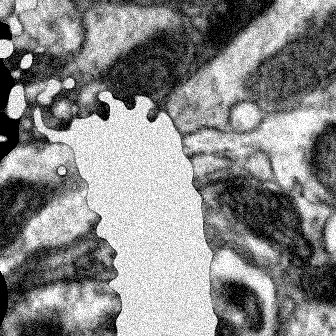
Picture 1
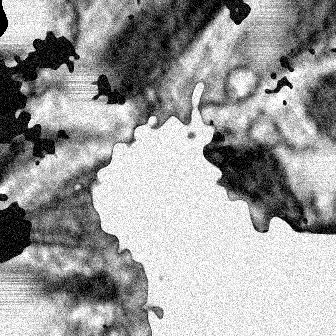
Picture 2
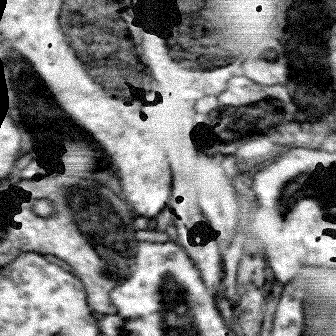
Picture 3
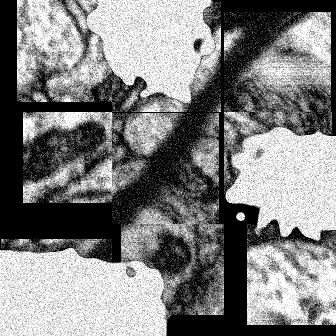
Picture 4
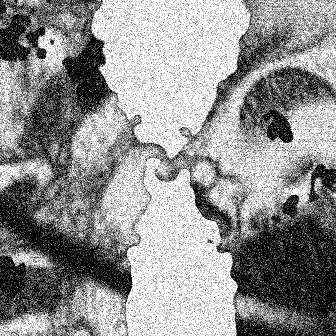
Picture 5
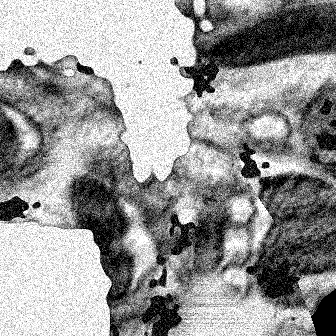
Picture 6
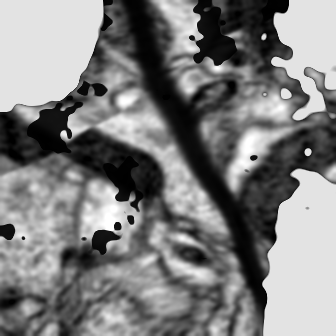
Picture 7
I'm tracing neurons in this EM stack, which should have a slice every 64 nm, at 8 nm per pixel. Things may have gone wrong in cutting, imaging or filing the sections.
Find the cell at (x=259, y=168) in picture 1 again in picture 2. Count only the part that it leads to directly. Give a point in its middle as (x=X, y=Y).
(x=262, y=132)

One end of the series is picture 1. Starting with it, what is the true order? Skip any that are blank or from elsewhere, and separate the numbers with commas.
1, 2, 3, 4, 5, 6, 7

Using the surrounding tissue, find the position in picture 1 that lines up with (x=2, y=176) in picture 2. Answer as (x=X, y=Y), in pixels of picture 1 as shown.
(x=46, y=204)

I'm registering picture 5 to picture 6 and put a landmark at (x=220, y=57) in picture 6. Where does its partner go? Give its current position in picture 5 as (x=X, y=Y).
(x=93, y=106)

